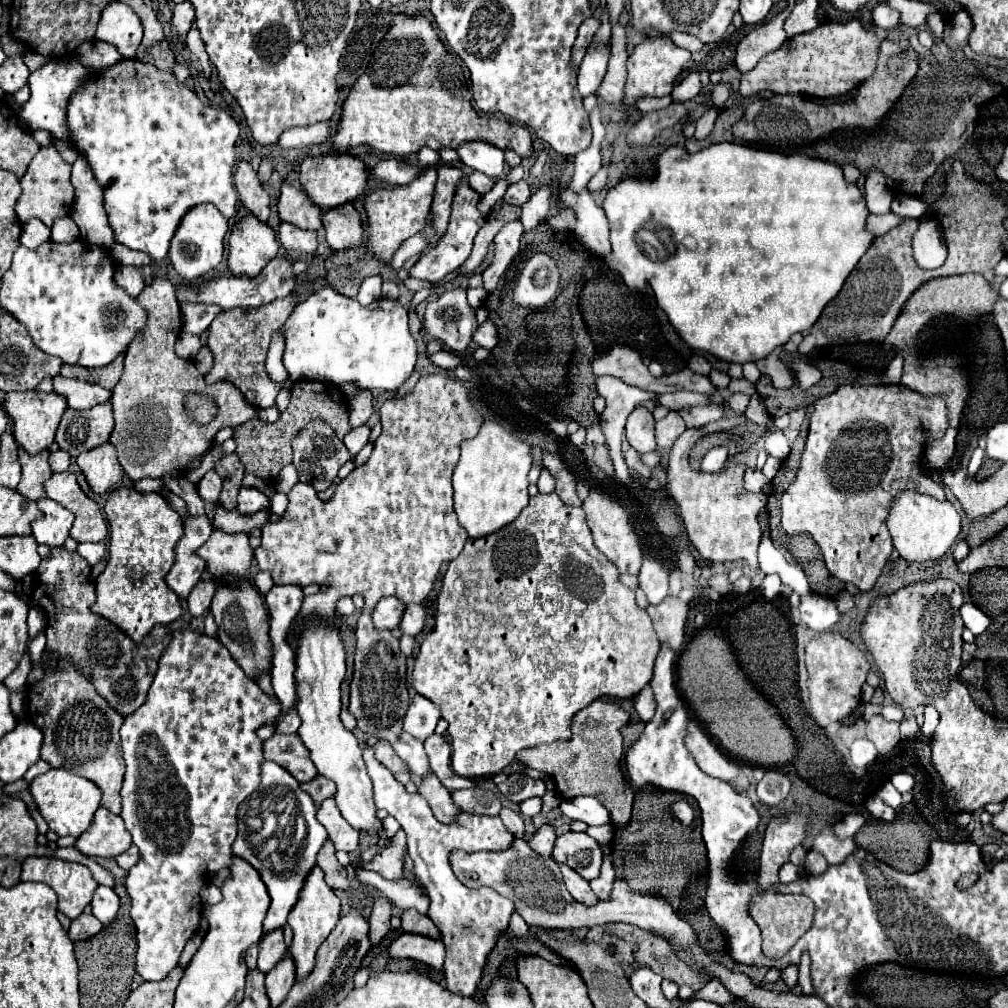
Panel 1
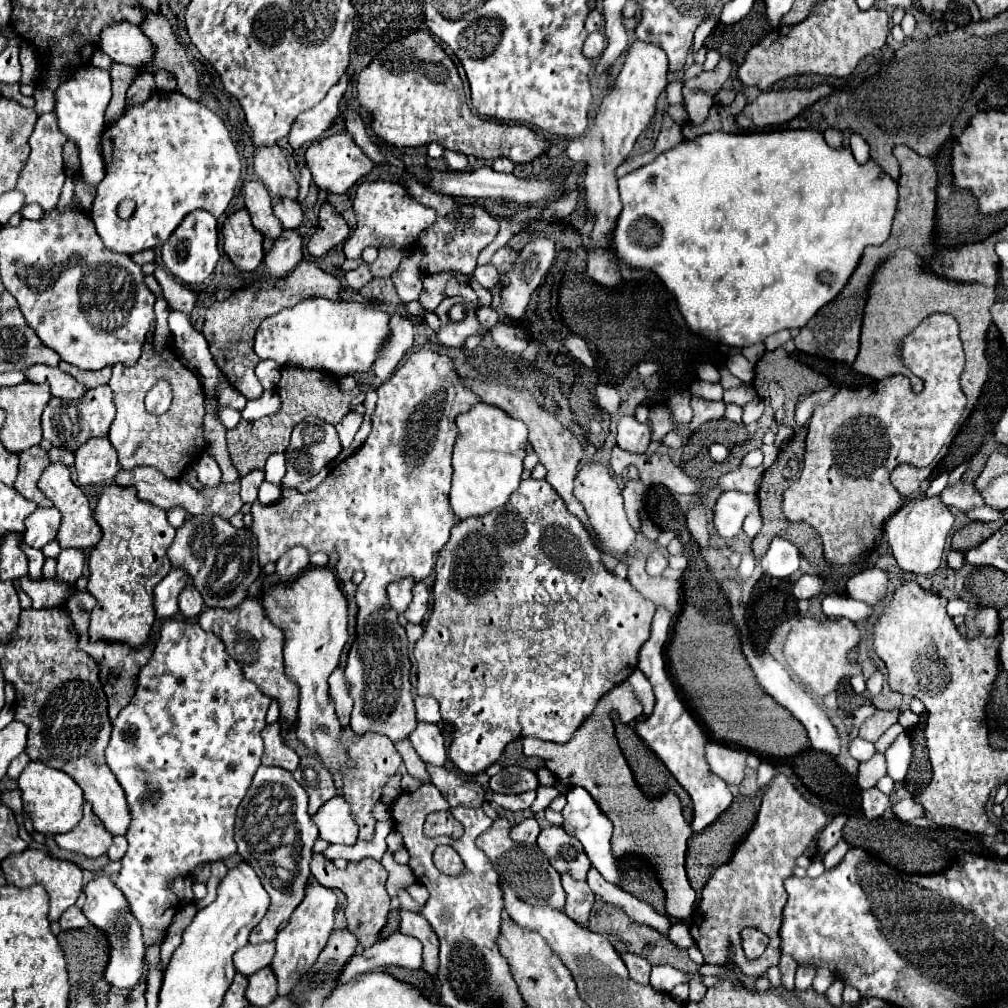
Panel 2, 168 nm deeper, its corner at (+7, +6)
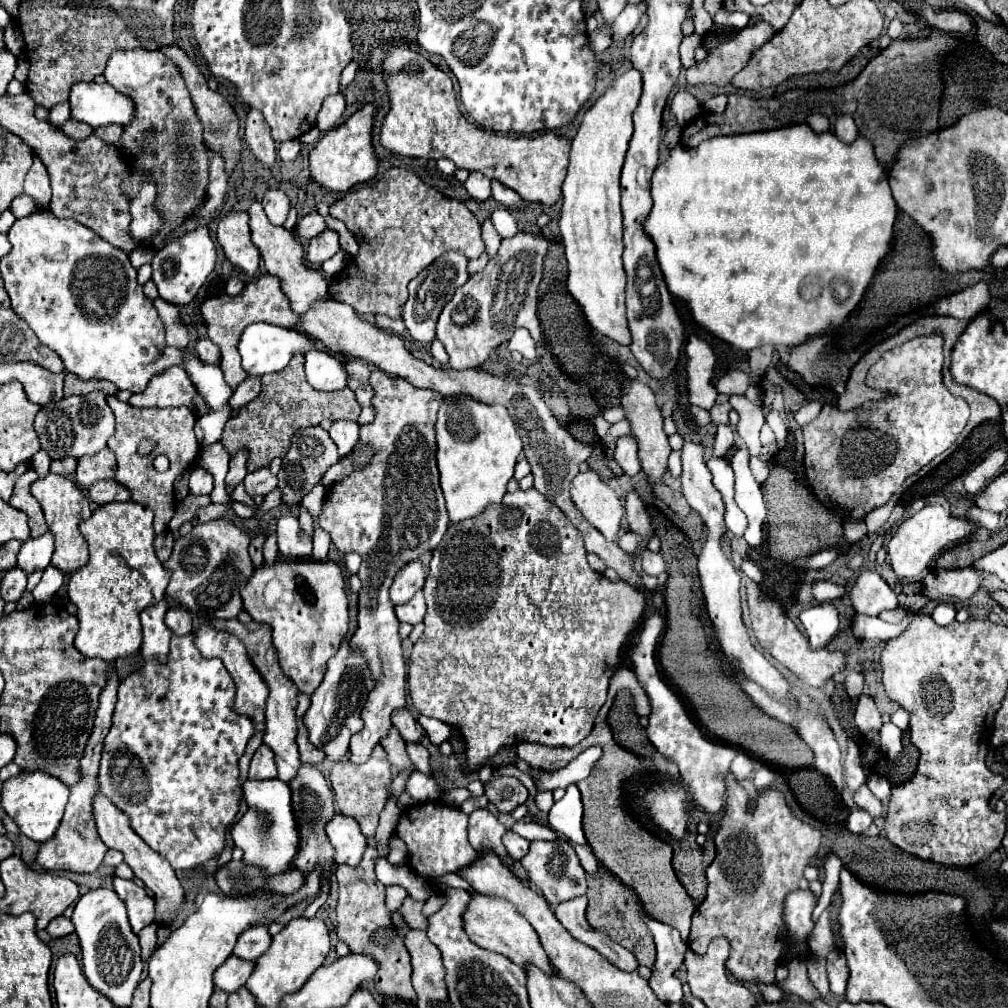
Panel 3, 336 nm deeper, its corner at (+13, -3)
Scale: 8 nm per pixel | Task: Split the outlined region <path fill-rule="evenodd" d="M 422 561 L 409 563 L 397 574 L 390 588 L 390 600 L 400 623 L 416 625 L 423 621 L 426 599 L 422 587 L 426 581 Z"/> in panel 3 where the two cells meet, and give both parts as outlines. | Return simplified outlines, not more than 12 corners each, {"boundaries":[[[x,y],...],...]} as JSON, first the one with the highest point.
{"boundaries":[[[422,561],[409,563],[390,588],[393,606],[404,605],[426,581]],[[423,591],[394,606],[400,623],[421,623],[426,613]]]}

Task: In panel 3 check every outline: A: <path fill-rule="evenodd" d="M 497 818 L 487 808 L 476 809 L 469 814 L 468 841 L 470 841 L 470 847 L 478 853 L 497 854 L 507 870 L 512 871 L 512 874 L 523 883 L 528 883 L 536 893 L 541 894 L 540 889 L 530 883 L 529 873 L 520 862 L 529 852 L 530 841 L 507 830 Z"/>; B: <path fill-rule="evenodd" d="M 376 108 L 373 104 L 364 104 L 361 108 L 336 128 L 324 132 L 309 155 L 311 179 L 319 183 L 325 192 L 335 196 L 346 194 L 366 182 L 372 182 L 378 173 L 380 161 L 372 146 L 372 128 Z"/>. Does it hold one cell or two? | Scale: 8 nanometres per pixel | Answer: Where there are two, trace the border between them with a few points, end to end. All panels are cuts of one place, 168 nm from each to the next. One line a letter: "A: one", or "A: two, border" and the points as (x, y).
A: two, border (507, 831), (502, 835), (502, 845), (511, 857), (519, 860)
B: one

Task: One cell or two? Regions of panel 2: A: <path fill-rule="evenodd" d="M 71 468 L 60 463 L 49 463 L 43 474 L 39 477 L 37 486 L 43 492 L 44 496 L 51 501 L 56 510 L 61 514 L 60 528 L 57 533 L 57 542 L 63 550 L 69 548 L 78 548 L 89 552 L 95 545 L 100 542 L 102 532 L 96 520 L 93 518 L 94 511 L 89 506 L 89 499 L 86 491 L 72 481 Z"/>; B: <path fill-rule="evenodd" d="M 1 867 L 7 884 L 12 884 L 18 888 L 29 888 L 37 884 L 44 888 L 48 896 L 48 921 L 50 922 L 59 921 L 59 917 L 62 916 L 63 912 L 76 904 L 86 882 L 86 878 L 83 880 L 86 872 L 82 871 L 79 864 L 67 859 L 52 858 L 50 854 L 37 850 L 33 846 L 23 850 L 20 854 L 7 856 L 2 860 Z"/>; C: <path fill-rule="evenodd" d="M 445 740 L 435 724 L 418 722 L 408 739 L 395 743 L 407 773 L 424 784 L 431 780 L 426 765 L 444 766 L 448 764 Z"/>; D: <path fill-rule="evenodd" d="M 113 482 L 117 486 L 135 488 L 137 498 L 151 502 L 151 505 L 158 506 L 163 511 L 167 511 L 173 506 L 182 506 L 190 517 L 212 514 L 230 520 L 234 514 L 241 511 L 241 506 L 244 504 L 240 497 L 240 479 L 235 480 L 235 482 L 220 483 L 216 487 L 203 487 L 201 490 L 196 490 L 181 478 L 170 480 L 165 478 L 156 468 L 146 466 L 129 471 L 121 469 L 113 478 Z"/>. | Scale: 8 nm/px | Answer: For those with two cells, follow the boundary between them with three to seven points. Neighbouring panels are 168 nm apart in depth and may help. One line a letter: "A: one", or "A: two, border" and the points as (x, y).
A: one
B: one
C: two, border (409, 739), (416, 753), (426, 764)
D: one

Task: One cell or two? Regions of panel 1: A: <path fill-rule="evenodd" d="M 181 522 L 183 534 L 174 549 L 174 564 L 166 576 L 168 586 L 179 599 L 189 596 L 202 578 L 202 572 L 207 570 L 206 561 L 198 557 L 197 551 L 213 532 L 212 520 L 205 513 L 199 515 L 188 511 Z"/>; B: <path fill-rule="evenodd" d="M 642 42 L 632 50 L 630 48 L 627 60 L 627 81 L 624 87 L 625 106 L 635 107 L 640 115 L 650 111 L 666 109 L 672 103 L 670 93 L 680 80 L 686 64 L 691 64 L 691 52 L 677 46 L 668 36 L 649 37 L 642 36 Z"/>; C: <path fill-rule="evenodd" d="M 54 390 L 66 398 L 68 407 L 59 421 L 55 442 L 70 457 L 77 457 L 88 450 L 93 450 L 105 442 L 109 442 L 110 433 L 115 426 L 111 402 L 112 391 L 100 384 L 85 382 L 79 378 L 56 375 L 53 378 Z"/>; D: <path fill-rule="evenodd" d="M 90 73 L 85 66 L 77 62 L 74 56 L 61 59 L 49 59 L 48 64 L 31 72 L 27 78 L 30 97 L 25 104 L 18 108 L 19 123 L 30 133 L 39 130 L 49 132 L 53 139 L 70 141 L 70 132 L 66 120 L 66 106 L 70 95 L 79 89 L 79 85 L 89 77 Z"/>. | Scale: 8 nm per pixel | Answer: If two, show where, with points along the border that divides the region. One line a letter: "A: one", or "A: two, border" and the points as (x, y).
A: one
B: two, border (669, 95), (639, 96), (634, 101), (635, 106)
C: two, border (108, 402), (98, 403), (85, 409), (69, 408)
D: one

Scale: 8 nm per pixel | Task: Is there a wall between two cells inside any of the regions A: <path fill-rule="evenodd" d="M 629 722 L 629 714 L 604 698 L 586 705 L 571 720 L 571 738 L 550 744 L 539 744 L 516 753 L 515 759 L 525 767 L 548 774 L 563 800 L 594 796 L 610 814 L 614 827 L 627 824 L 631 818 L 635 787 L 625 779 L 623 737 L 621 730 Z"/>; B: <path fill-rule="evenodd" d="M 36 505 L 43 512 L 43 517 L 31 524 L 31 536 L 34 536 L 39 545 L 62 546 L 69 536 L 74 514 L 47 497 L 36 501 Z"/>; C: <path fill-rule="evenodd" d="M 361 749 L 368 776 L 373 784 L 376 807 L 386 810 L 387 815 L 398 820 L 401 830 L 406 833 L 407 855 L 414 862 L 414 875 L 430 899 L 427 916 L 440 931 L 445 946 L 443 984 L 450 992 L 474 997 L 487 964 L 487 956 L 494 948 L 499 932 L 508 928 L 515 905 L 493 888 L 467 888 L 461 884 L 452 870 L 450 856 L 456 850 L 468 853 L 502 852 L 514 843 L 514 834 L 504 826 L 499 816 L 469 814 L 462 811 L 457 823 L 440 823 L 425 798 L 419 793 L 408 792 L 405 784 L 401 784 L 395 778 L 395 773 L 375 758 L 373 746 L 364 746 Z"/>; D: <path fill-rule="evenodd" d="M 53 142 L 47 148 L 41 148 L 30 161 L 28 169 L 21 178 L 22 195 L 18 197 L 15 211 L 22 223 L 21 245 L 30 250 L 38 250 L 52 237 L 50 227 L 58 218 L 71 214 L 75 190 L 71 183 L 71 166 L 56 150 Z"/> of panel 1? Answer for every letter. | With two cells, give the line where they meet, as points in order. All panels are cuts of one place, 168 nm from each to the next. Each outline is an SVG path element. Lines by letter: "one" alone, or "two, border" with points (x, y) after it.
A: one
B: one
C: one
D: two, border (21, 222), (30, 218), (36, 218), (49, 227)

